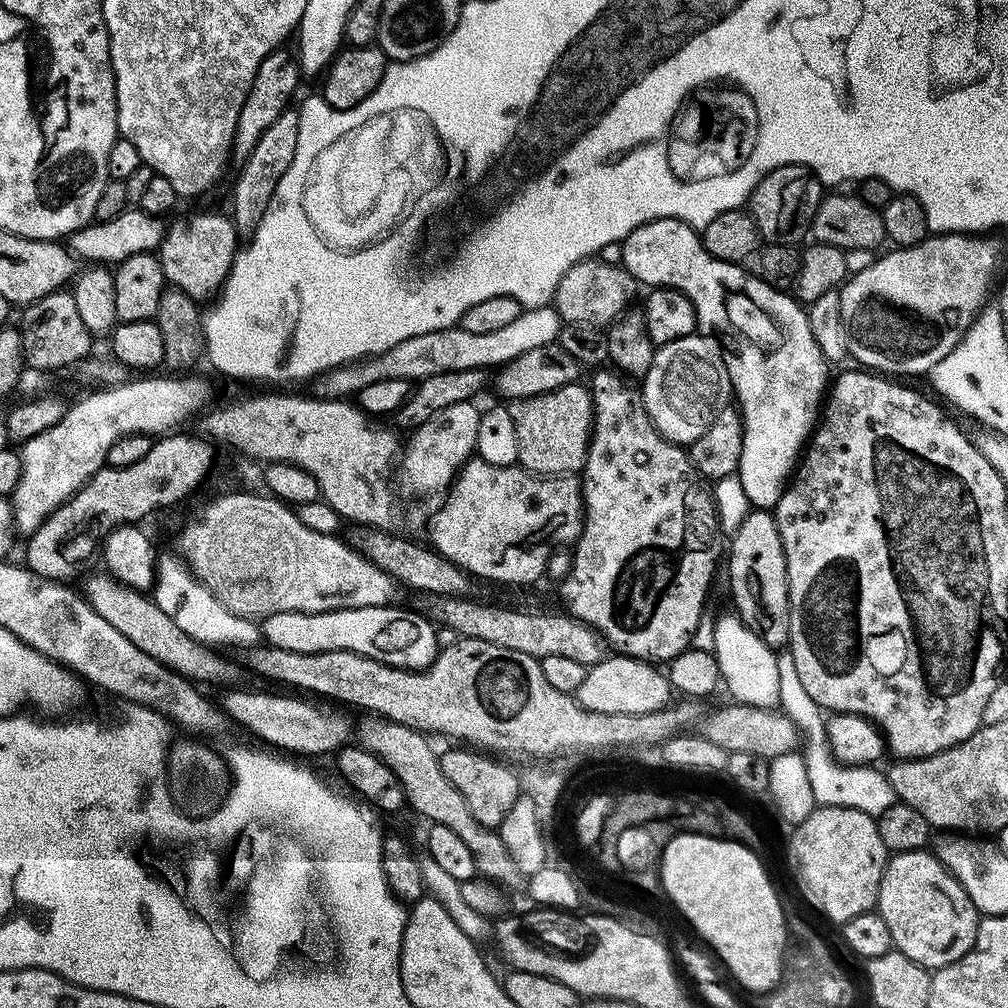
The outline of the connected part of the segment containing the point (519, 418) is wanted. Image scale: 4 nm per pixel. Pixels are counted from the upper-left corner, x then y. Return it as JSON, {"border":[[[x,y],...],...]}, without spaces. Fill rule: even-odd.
{"border":[[[583,383],[567,384],[558,390],[538,394],[534,398],[522,398],[507,405],[510,418],[514,418],[514,430],[518,433],[518,450],[515,459],[519,467],[527,468],[537,476],[571,476],[584,471],[588,443],[592,437],[592,393]]]}

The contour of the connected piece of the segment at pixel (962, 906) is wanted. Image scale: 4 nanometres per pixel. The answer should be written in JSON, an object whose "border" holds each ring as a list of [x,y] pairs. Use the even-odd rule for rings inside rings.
{"border":[[[931,851],[897,852],[889,859],[880,883],[878,911],[886,926],[890,926],[895,951],[906,954],[906,958],[918,962],[923,968],[944,968],[947,964],[958,962],[976,947],[976,931],[980,929],[981,913],[976,911],[974,902],[970,902],[963,886]]]}

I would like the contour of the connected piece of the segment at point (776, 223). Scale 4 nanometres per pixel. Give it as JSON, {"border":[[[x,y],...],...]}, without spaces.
{"border":[[[787,164],[770,170],[770,174],[766,174],[758,186],[754,186],[746,208],[756,223],[761,241],[795,245],[796,239],[811,229],[814,214],[825,195],[825,185],[809,168],[801,164]]]}

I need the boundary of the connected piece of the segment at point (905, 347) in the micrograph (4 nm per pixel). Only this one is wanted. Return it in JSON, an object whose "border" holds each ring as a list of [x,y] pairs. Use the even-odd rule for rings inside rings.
{"border":[[[949,232],[947,234],[932,234],[929,235],[928,239],[923,240],[918,246],[910,246],[909,248],[898,248],[893,247],[891,249],[892,252],[888,252],[883,256],[883,254],[877,255],[876,260],[870,266],[866,266],[866,270],[861,270],[858,274],[851,274],[849,275],[848,279],[844,281],[842,287],[839,289],[840,293],[840,305],[842,306],[842,322],[846,326],[846,334],[848,335],[848,354],[849,357],[854,361],[857,360],[857,365],[863,366],[865,369],[873,370],[875,373],[878,374],[891,374],[893,377],[896,378],[906,378],[902,376],[916,376],[919,372],[924,372],[924,374],[931,373],[931,370],[934,366],[938,366],[938,362],[942,362],[942,358],[946,358],[946,354],[950,354],[953,352],[956,347],[960,344],[960,340],[964,337],[964,332],[967,331],[969,326],[976,320],[976,317],[980,315],[981,308],[985,307],[989,303],[988,295],[993,295],[994,292],[994,285],[997,283],[996,275],[1000,272],[1000,263],[1004,260],[1004,248],[1002,245],[999,244],[998,241],[995,240],[995,235],[992,234],[965,234],[963,232]]]}

